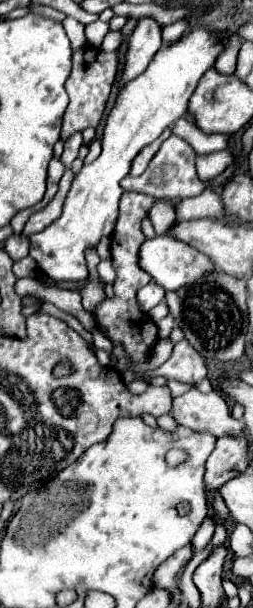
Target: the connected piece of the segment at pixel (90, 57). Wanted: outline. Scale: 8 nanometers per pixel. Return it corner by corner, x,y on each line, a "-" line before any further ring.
89,44
73,52
73,56
71,56
73,68
71,68
71,76
67,80
67,94
69,94
71,102
63,116
61,140
67,140
71,134
83,132
85,128
97,128
97,124
103,116
105,104
109,100
109,94
111,94
111,86
117,76
117,68
119,68
117,54
119,54
119,50
105,52
101,46
89,46

